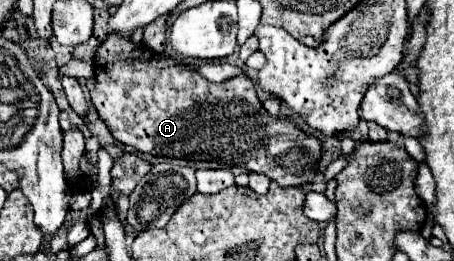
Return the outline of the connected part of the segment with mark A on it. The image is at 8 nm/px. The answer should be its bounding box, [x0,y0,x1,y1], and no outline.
[91,34,321,188]

